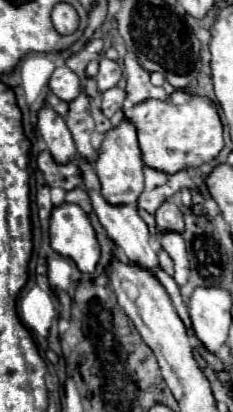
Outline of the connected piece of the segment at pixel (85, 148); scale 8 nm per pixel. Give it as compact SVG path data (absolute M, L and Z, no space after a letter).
M79 95L75 101L69 103L69 113L65 117L65 123L75 139L79 157L93 165L97 159L97 151L91 147L89 139L91 139L91 133L95 129L95 123L93 123L93 117L89 113L89 99L85 95Z

